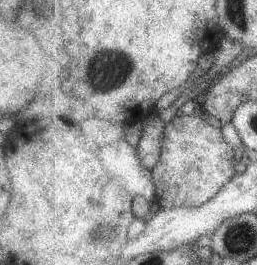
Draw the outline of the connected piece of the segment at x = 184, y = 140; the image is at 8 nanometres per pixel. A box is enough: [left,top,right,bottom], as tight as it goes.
[151,109,236,209]

